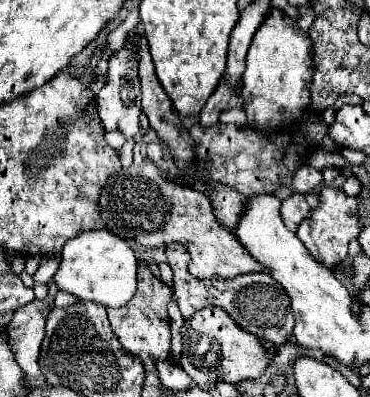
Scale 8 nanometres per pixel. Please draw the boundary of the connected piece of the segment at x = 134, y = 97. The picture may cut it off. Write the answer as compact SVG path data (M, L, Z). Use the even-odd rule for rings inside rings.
M125 45L117 51L109 61L109 75L105 87L97 93L97 113L105 131L121 131L127 141L139 133L139 115L141 115L141 91L139 91L139 75L137 75L137 59L133 55L133 47Z

